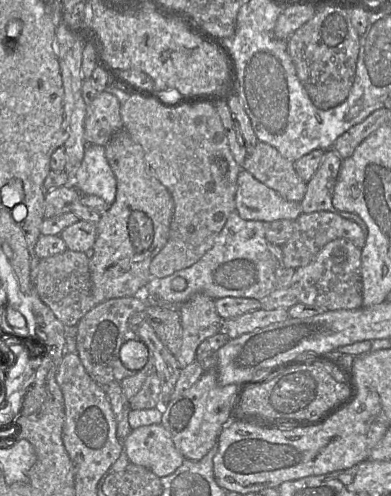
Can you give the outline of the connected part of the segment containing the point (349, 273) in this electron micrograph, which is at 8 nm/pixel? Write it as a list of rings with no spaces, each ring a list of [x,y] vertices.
[[[345,238],[327,243],[306,266],[295,270],[291,289],[298,303],[325,311],[353,310],[362,307],[361,249]]]

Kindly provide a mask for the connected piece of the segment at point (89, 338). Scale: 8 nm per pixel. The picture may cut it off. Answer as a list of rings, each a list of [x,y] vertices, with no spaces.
[[[144,293],[141,296],[113,298],[96,304],[78,322],[76,334],[76,352],[87,373],[101,386],[106,387],[111,382],[121,382],[126,377],[139,372],[154,371],[154,359],[149,351],[147,363],[140,371],[127,369],[120,359],[120,348],[129,340],[140,340],[139,336],[129,327],[129,318],[135,312],[145,311],[147,301]]]

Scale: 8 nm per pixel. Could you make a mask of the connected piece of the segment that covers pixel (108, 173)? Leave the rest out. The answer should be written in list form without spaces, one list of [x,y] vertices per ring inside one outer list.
[[[87,145],[84,158],[71,174],[71,183],[81,195],[95,195],[112,205],[116,177],[105,155],[105,146]]]

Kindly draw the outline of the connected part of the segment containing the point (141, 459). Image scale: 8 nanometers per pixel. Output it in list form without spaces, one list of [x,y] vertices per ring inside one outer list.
[[[161,424],[132,430],[122,444],[130,463],[149,469],[159,478],[174,473],[185,460]]]

